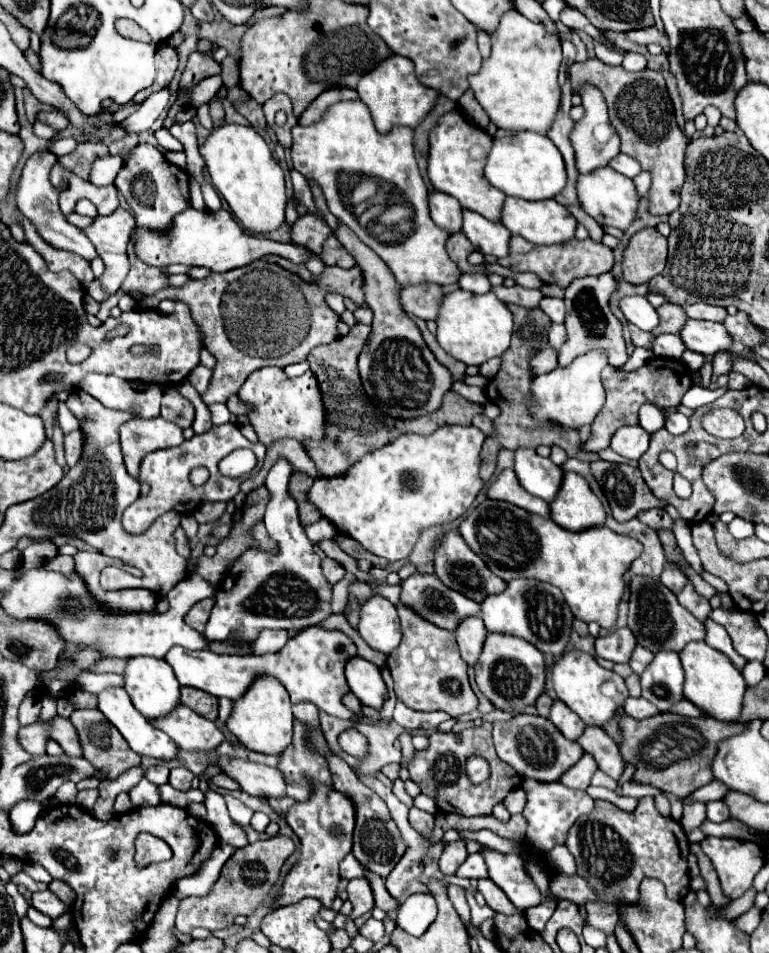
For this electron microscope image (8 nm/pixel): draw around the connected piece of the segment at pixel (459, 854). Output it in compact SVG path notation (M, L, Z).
M464 841L446 843L446 849L444 849L442 859L440 859L440 869L444 871L444 875L454 875L466 857L468 857L468 851L466 851Z

